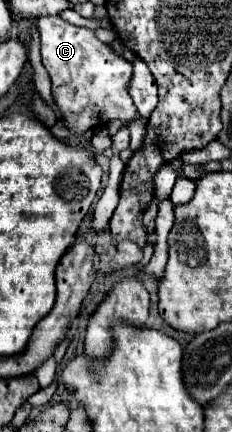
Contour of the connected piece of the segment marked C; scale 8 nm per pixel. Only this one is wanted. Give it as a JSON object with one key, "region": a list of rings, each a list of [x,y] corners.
{"region":[[[41,16],[41,58],[53,82],[53,100],[67,128],[81,136],[87,130],[101,128],[111,120],[129,122],[137,116],[137,108],[129,96],[131,62],[117,56],[103,44],[93,30],[65,22],[61,16]]]}

